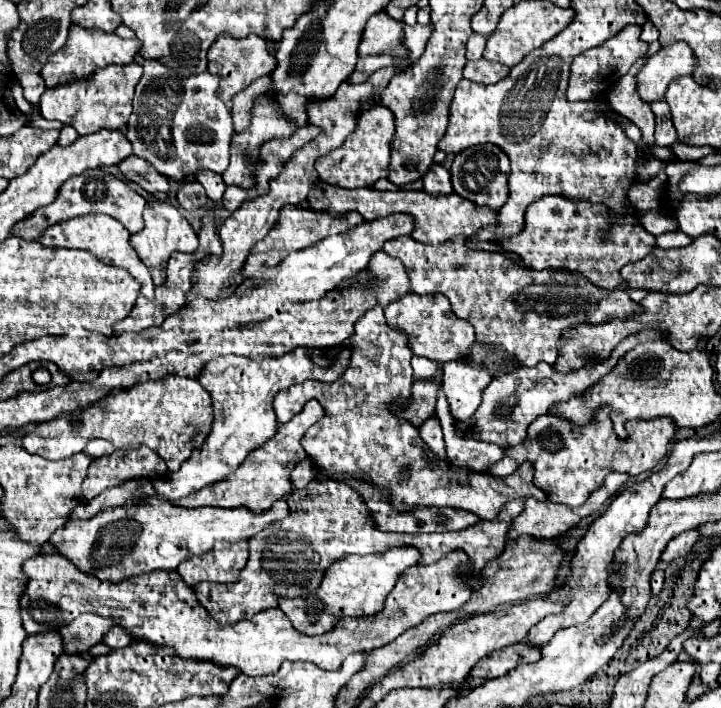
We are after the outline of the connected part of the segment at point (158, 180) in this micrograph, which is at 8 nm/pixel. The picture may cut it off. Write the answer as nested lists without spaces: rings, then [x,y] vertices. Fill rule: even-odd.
[[[129,156],[127,160],[123,160],[119,164],[121,172],[135,184],[139,184],[143,190],[147,192],[167,192],[169,190],[169,182],[167,178],[163,178],[163,174],[159,174],[149,162],[143,162],[143,158],[135,158]]]

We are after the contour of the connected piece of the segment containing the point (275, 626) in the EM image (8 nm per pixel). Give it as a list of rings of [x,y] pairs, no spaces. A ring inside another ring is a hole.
[[[453,550],[431,566],[415,564],[407,568],[385,598],[385,608],[379,614],[373,614],[371,618],[341,618],[335,624],[335,630],[329,630],[323,636],[305,636],[291,626],[291,620],[279,608],[263,610],[251,620],[219,626],[219,622],[215,622],[197,602],[193,588],[187,586],[175,570],[125,578],[115,584],[83,574],[61,554],[37,554],[23,562],[23,574],[27,576],[27,582],[19,606],[27,634],[61,628],[71,624],[83,612],[95,612],[117,618],[117,624],[127,628],[135,638],[155,646],[175,648],[181,658],[235,666],[247,676],[275,674],[285,660],[303,660],[313,662],[323,670],[339,670],[347,654],[371,652],[393,642],[399,634],[421,624],[431,614],[459,610],[471,596],[471,582],[479,582],[479,574],[473,574],[467,554],[463,550]]]

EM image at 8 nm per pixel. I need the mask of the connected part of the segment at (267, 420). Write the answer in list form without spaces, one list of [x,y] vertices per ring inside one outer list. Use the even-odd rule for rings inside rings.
[[[335,346],[333,366],[323,368],[313,362],[311,350],[295,350],[283,356],[275,358],[239,358],[239,356],[223,356],[215,358],[203,374],[199,374],[199,384],[211,394],[213,400],[213,426],[209,436],[203,440],[201,446],[197,446],[191,454],[191,458],[181,466],[177,472],[167,472],[165,476],[153,474],[149,476],[149,482],[155,482],[155,492],[165,498],[185,498],[193,494],[195,490],[201,490],[203,486],[215,484],[227,474],[235,472],[239,464],[245,460],[245,456],[263,446],[279,428],[277,416],[273,410],[273,398],[279,390],[287,390],[293,384],[305,382],[309,378],[317,378],[323,382],[335,382],[351,364],[351,352],[347,346]]]

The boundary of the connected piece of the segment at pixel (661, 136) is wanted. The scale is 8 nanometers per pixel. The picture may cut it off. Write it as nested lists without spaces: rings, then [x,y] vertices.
[[[665,100],[655,102],[655,106],[651,106],[653,114],[655,114],[655,144],[657,146],[671,146],[677,142],[677,134],[675,134],[675,126],[671,122],[671,114],[669,114],[669,106]]]

